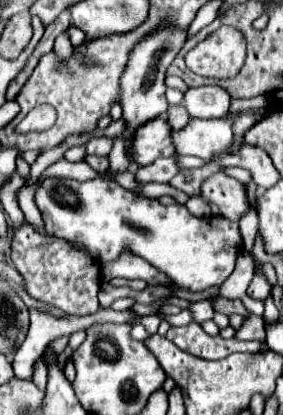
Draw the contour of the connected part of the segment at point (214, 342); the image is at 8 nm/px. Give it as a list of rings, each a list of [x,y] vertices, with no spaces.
[[[190,323],[186,327],[172,327],[166,333],[166,339],[170,339],[182,351],[190,355],[200,355],[200,359],[208,359],[208,361],[228,357],[234,351],[256,353],[264,349],[264,341],[240,341],[236,337],[224,339],[220,335],[210,337],[208,333],[202,331],[198,323]]]

